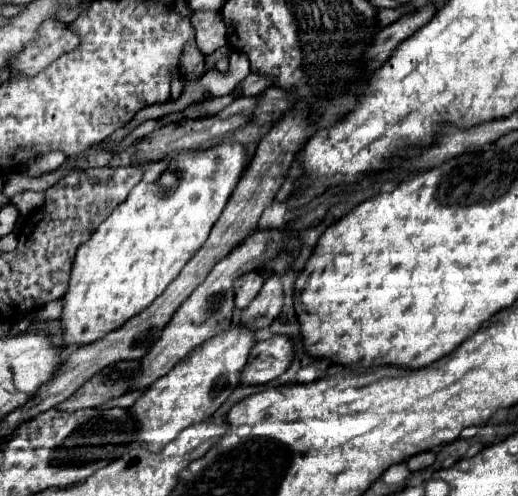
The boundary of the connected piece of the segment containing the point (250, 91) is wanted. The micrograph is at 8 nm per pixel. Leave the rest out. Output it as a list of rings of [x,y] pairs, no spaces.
[[[249,74],[243,82],[237,84],[235,92],[239,96],[259,96],[263,88],[271,86],[271,82],[265,78],[265,76],[259,76],[259,74]]]

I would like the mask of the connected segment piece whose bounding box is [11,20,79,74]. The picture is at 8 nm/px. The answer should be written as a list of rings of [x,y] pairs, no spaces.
[[[59,20],[43,22],[39,28],[39,38],[31,42],[31,46],[25,46],[25,50],[15,58],[11,68],[25,74],[37,74],[39,70],[43,70],[43,66],[73,50],[77,44],[79,38],[67,30],[67,24]]]

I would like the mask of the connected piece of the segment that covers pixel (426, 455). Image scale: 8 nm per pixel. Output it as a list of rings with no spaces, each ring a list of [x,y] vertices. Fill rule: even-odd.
[[[421,452],[417,456],[411,456],[407,460],[407,466],[409,466],[411,472],[417,472],[417,470],[423,470],[423,468],[431,466],[433,460],[435,460],[435,452]]]

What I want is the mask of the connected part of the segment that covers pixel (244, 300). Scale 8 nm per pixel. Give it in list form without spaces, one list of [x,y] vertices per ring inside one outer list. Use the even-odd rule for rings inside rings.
[[[249,272],[243,278],[239,278],[235,282],[235,304],[237,304],[237,308],[249,306],[255,300],[255,296],[259,294],[263,282],[265,282],[265,278],[261,272]]]

